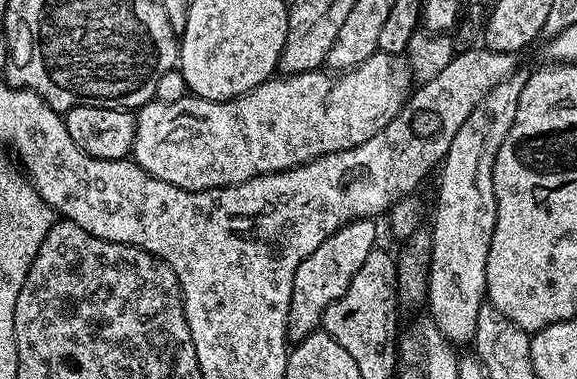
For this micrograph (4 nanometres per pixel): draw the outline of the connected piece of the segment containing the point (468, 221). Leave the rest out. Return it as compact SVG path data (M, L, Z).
M509 74L503 82L496 84L496 88L492 88L492 92L482 97L480 104L476 104L472 116L468 116L468 120L460 124L460 132L452 136L452 148L448 148L437 171L438 199L434 202L434 226L429 227L430 283L426 302L430 306L429 321L451 344L473 343L476 316L480 316L480 308L487 301L488 252L492 244L492 232L496 228L496 192L492 184L494 157L496 152L500 152L500 144L504 144L504 136L508 136L508 128L512 128L512 120L516 120L516 104L520 104L520 92L524 92L526 83L526 78L520 74Z

